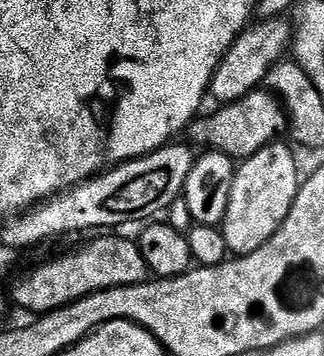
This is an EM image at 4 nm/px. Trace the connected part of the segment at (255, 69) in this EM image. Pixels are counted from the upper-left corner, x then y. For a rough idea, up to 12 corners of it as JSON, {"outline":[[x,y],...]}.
{"outline":[[293,22],[249,24],[212,76],[229,105],[261,88],[289,52]]}

